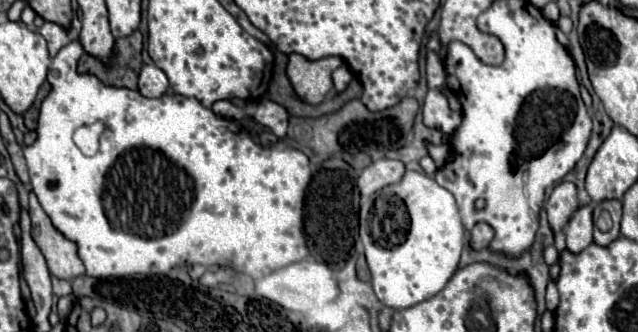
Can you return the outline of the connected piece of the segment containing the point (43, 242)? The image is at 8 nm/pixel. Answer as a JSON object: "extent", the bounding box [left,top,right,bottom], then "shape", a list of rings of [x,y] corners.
{"extent":[30,193,84,279],"shape":[[[30,193],[30,219],[32,219],[32,239],[48,261],[48,269],[58,279],[74,279],[84,275],[84,263],[76,253],[76,243],[68,241],[56,231],[50,217],[40,207],[34,193]]]}

